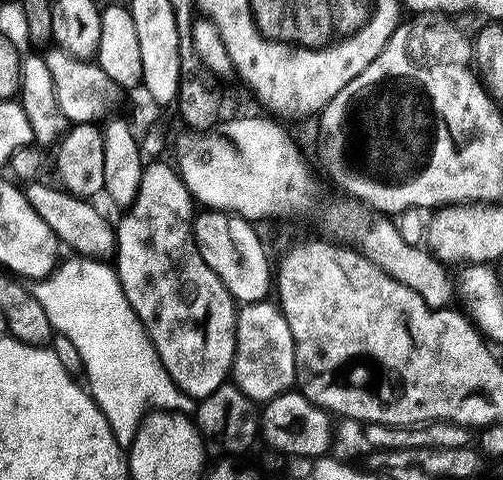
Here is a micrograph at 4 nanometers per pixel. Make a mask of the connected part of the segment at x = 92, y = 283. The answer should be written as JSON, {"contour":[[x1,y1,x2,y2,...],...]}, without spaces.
{"contour":[[64,257,46,278,38,279,33,289,45,316,49,316,52,331,65,335,81,352,89,393,109,420,117,444,130,447,150,411,194,415,196,399,185,393,161,364,143,321,133,312,121,288,114,265,98,257,70,257]]}

